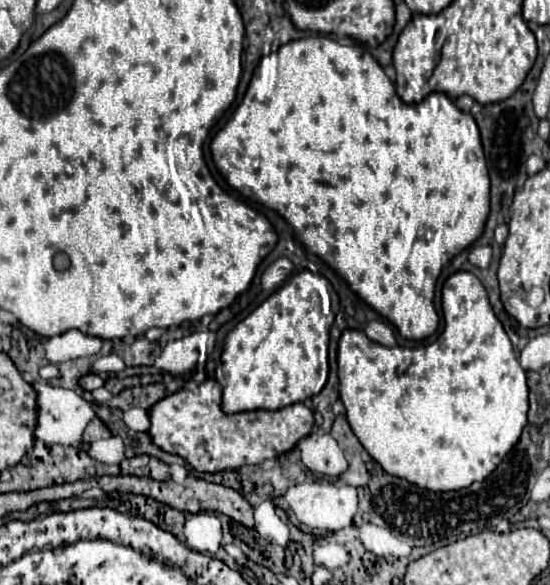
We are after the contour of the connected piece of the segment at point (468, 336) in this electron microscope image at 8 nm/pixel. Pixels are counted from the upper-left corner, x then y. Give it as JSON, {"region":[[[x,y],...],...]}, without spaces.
{"region":[[[457,271],[453,273],[445,285],[443,285],[443,319],[445,319],[445,327],[443,333],[437,337],[435,343],[425,345],[419,348],[405,348],[401,346],[385,347],[379,345],[375,341],[371,341],[363,331],[355,331],[355,329],[347,329],[343,331],[341,339],[339,339],[339,351],[337,351],[337,361],[339,361],[339,398],[343,401],[345,409],[347,409],[347,421],[353,429],[353,433],[357,435],[357,439],[361,441],[361,445],[365,447],[365,451],[391,475],[407,479],[409,483],[423,487],[423,489],[433,489],[433,491],[457,491],[457,489],[465,489],[475,481],[483,481],[501,461],[503,457],[511,451],[511,447],[519,441],[523,427],[527,425],[527,409],[529,409],[529,399],[527,399],[527,379],[525,379],[525,371],[519,365],[519,359],[515,355],[513,343],[509,341],[503,325],[499,323],[499,319],[495,317],[491,305],[489,305],[489,297],[485,287],[481,285],[481,281],[469,273],[469,271]]]}

